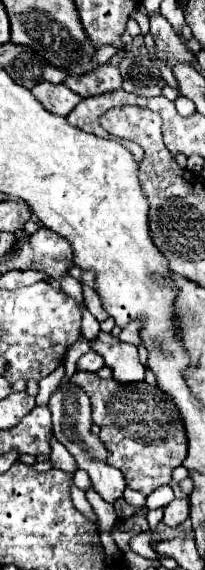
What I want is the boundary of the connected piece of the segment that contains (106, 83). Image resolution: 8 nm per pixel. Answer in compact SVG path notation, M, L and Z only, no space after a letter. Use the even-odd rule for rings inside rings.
M108 63L82 77L66 77L64 83L82 97L96 97L106 91L122 89L122 77L118 67L112 67Z

